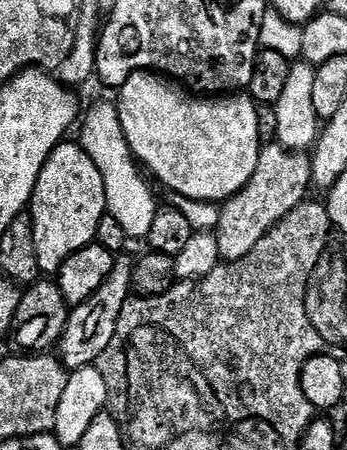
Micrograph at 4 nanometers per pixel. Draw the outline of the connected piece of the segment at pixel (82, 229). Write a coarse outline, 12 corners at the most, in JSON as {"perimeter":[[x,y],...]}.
{"perimeter":[[81,142],[44,161],[28,214],[41,274],[97,240],[104,177]]}

